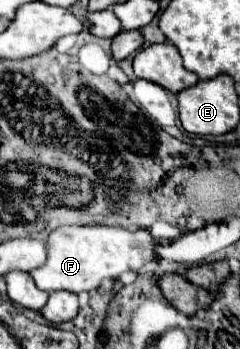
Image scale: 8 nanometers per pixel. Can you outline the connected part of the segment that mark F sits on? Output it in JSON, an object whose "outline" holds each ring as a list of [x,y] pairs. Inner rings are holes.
{"outline":[[[60,226],[56,228],[48,242],[48,260],[42,268],[32,272],[32,278],[40,290],[56,292],[68,290],[74,294],[90,292],[110,282],[110,286],[124,272],[140,272],[156,260],[158,240],[152,238],[148,230],[128,232],[114,226]]]}

